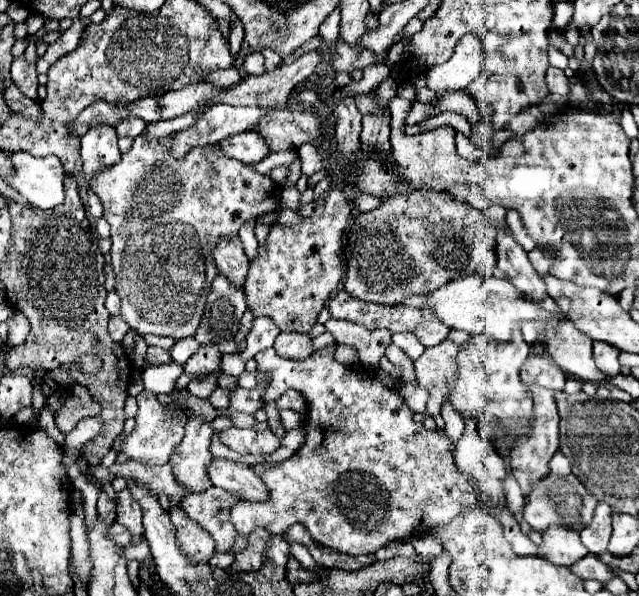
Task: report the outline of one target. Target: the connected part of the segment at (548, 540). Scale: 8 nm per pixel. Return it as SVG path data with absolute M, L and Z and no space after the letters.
M550 525L550 529L544 533L542 545L538 547L538 555L546 557L554 565L572 567L588 555L588 549L582 545L576 531L564 525Z

